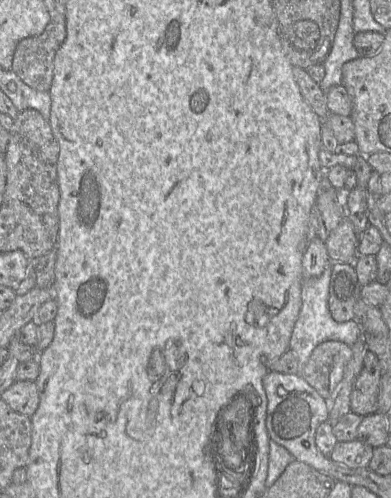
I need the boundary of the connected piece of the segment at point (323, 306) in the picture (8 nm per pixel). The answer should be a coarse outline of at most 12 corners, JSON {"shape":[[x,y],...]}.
{"shape":[[330,263],[304,277],[302,305],[288,351],[300,369],[324,341],[348,346],[361,337],[356,320],[329,311]]}

